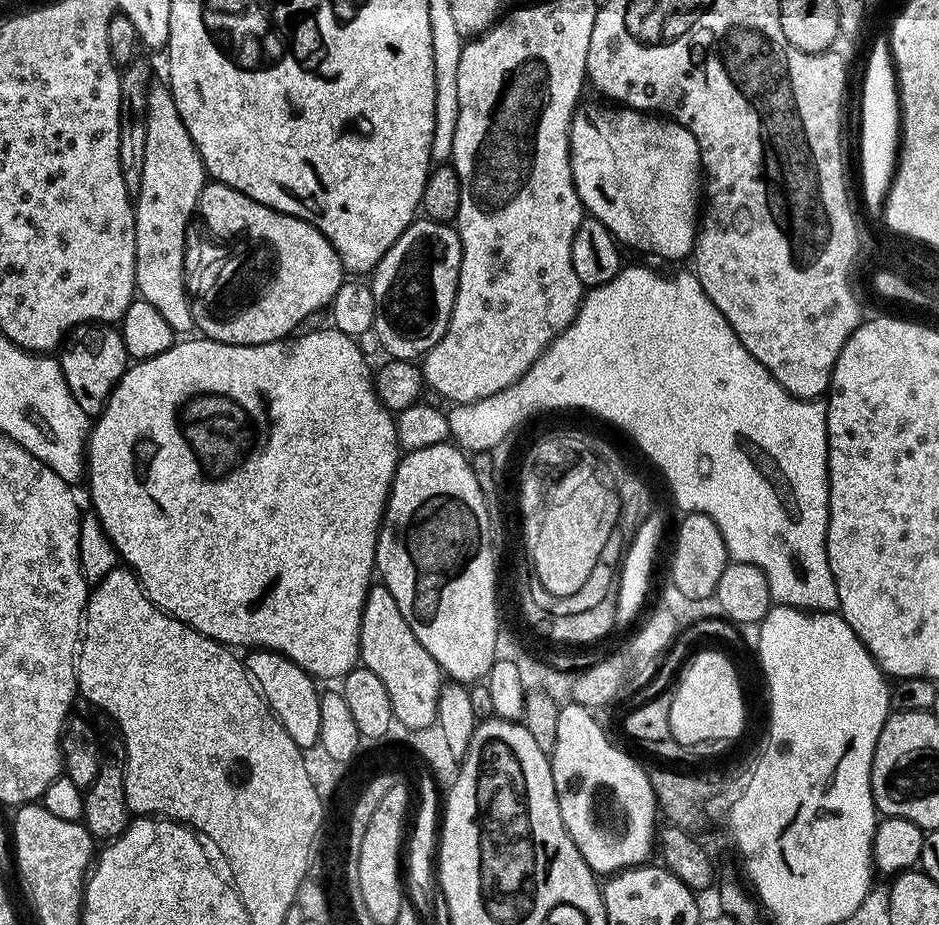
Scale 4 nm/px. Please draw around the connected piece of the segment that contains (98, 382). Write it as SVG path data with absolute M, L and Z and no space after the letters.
M99 322L72 329L59 349L58 359L62 374L70 386L70 394L74 394L74 402L82 406L89 418L95 418L103 412L117 382L130 367L130 357L119 327Z

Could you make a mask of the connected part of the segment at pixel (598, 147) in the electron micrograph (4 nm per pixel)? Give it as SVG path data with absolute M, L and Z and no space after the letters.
M586 104L577 107L575 114L572 115L572 129L570 130L570 166L574 174L574 184L578 190L578 196L584 204L585 213L591 219L600 220L602 226L609 228L621 245L627 246L629 244L630 247L637 248L640 252L653 252L654 255L665 256L668 260L680 260L683 256L691 257L696 246L698 205L702 200L700 147L694 134L690 134L690 130L686 130L686 126L677 124L671 118L661 118L659 115L642 112L635 108L627 106L599 108L596 104Z

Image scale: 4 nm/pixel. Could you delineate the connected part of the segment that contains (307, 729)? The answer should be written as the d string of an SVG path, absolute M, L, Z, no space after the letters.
M269 648L249 651L243 657L243 662L248 675L252 677L252 683L268 703L268 709L275 714L278 722L282 722L282 730L286 730L286 734L290 734L290 738L294 738L294 742L302 750L315 749L320 743L322 713L321 689L316 688L317 681L313 676L306 670L302 670L298 662L290 662L290 658Z

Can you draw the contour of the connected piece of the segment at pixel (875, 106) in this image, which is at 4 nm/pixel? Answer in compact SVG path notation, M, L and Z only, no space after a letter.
M876 40L868 52L868 65L864 68L864 89L860 92L860 188L864 191L864 204L868 208L883 209L888 189L898 163L898 149L902 144L902 121L900 118L900 93L896 82L896 64L892 60L889 41Z

